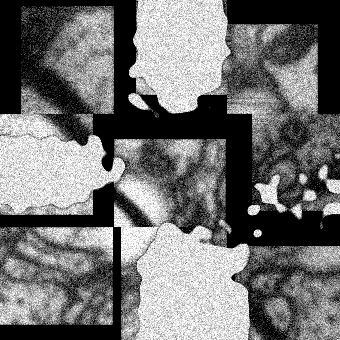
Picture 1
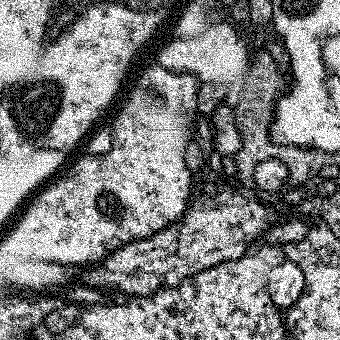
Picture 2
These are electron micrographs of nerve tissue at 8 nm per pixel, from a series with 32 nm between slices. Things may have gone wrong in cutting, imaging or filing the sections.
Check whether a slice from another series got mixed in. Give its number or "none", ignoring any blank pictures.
none

